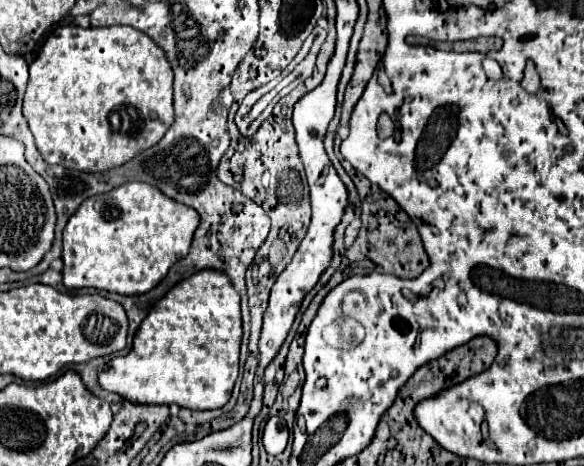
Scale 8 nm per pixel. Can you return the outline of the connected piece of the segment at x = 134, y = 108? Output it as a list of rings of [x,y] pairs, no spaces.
[[[72,23],[58,25],[46,35],[40,53],[30,65],[22,113],[46,163],[86,173],[104,173],[150,149],[170,129],[174,123],[172,81],[174,73],[166,53],[134,27],[82,29]]]

